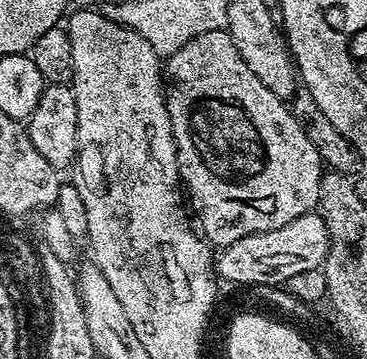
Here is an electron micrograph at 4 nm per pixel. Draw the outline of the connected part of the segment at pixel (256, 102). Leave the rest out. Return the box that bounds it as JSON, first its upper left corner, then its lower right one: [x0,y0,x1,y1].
[165,29,325,249]

